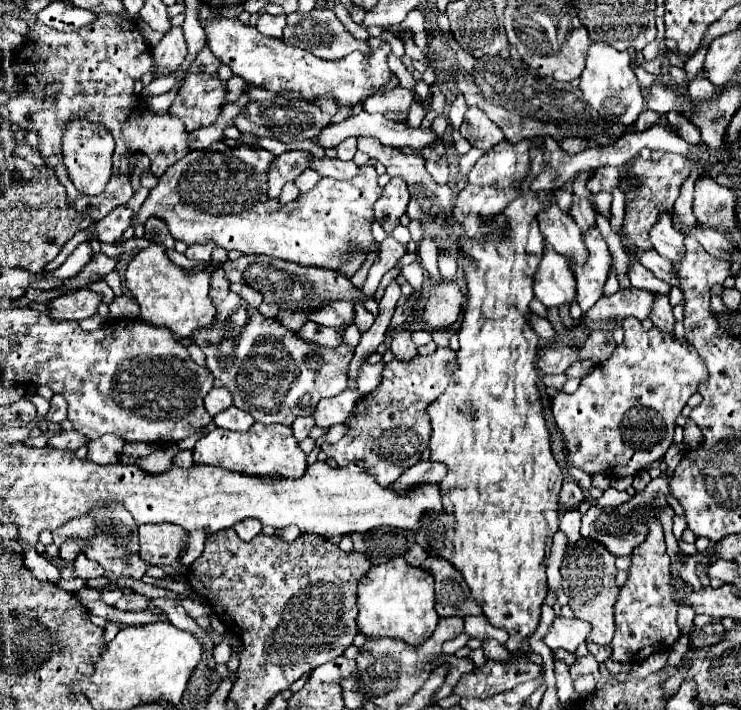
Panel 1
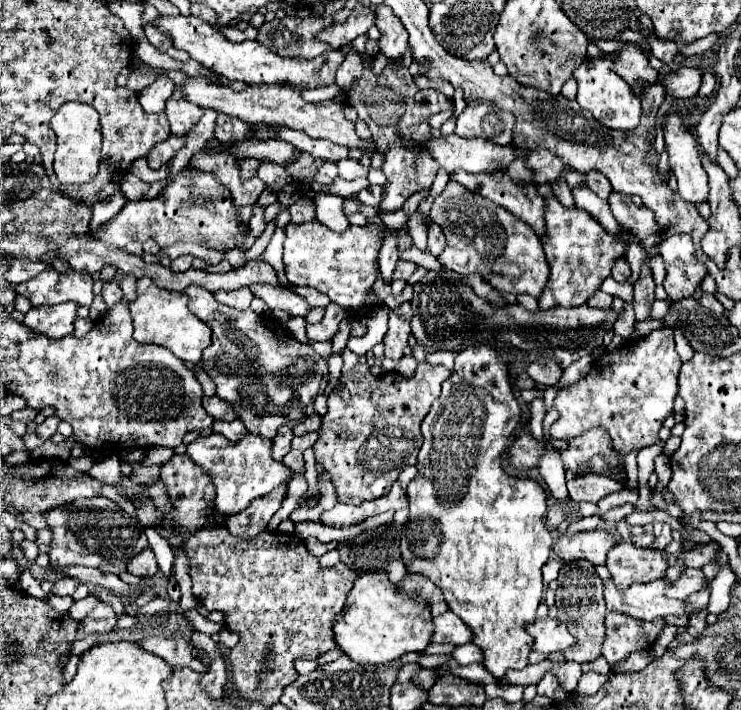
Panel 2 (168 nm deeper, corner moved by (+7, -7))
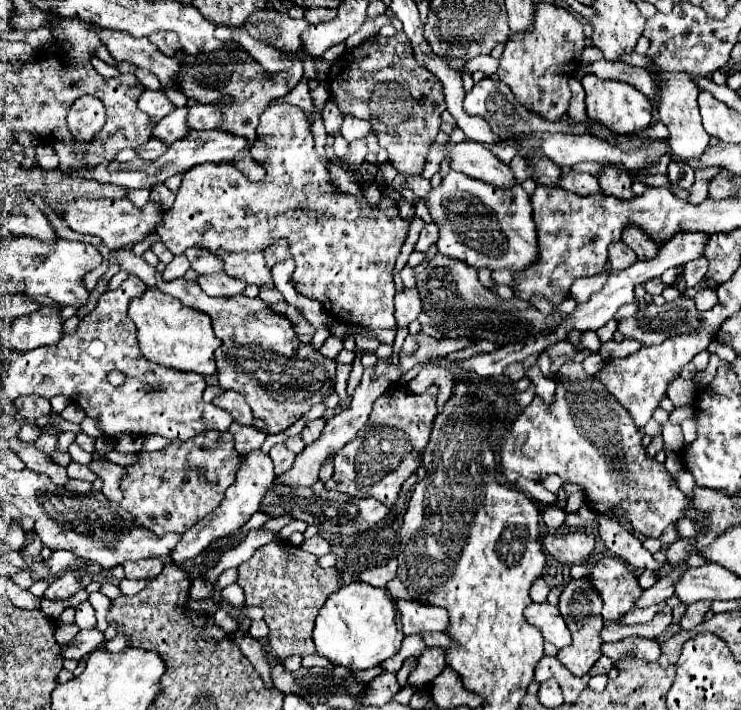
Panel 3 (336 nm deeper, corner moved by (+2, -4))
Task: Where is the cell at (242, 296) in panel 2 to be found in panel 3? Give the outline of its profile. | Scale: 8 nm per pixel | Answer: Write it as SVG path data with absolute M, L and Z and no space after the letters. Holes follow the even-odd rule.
M223 271L209 273L209 275L199 275L197 283L211 297L231 297L231 295L243 293L243 289L245 289L243 281L233 279Z

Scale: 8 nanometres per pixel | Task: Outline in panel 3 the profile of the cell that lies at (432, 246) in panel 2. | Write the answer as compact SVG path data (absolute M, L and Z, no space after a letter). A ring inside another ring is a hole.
M429 223L423 227L423 231L415 243L415 251L427 251L435 241L437 241L437 227L435 227L435 223Z

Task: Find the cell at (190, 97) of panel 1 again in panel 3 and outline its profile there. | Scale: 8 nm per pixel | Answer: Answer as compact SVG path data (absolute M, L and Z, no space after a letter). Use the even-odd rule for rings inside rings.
M175 109L167 117L163 117L155 127L153 127L153 137L171 145L175 139L183 139L187 135L187 109Z

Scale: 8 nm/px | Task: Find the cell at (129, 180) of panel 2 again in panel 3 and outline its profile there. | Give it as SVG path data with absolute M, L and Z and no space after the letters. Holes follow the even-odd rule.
M159 185L159 187L151 189L151 197L149 199L155 201L155 203L161 203L161 207L169 209L173 205L173 197L175 197L173 191L169 191L165 185Z

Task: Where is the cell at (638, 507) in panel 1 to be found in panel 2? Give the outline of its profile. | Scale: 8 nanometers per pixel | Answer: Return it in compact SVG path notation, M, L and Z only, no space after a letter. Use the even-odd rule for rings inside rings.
M608 530L578 532L570 538L560 538L554 544L554 552L564 562L586 558L592 564L606 564L606 554L614 548L616 540Z

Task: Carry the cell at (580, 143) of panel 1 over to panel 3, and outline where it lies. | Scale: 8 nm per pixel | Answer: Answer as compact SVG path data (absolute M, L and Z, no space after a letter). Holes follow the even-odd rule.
M515 155L515 159L511 161L511 171L513 171L513 175L515 175L515 179L517 179L517 183L523 183L525 179L529 179L531 175L533 175L533 171L531 171L531 167L527 165L527 161L525 161L525 157L519 157L519 155Z

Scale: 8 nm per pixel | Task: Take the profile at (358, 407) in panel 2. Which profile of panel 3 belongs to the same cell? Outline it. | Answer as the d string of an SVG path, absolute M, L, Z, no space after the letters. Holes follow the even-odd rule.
M435 385L423 395L401 391L399 401L395 401L395 387L389 387L373 403L367 425L359 429L357 437L335 455L333 475L325 483L325 489L335 489L352 497L375 497L383 505L393 507L399 497L401 485L421 465L419 451L427 447L433 419L437 415L435 393Z

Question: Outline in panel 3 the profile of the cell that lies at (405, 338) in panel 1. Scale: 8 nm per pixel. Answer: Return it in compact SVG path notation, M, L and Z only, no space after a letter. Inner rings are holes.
M403 289L397 291L395 295L395 317L397 317L397 325L405 327L411 321L417 319L417 315L421 313L421 299L419 293L415 289Z

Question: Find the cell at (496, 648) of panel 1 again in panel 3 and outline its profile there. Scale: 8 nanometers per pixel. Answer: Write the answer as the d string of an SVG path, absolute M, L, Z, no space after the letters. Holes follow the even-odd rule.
M421 633L425 645L429 647L449 647L453 645L453 641L445 635L445 633Z

